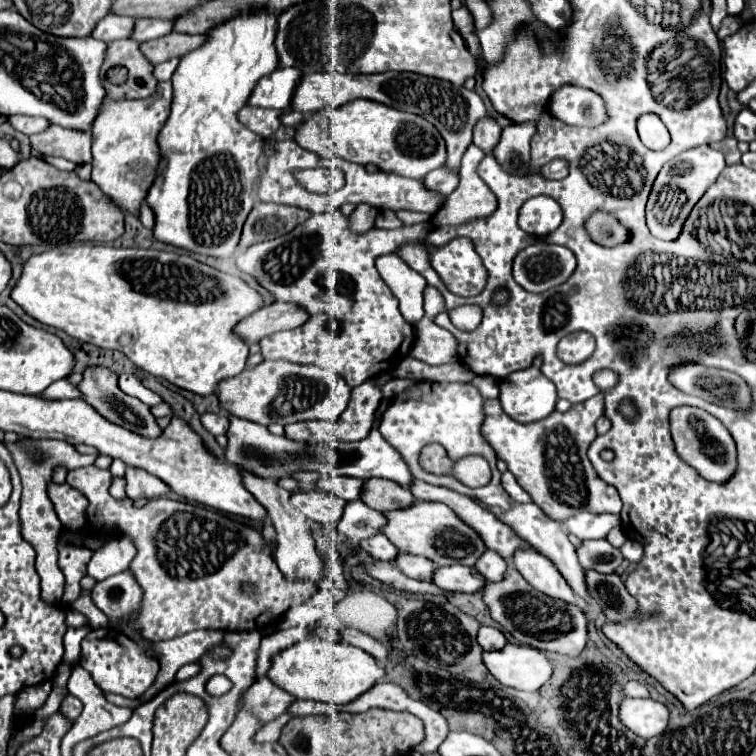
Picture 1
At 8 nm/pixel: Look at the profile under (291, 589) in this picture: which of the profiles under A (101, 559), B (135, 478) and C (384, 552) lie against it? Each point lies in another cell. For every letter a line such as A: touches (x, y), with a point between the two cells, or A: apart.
A: touches (135, 545)
B: touches (159, 497)
C: apart

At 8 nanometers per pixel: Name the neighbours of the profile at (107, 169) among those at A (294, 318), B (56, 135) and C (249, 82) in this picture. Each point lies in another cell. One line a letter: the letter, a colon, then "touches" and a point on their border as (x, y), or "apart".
A: apart
B: touches (91, 146)
C: touches (157, 140)

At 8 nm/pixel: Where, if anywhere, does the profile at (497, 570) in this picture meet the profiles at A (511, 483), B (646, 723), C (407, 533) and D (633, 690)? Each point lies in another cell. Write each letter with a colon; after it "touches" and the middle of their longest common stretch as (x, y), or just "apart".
A: apart
B: apart
C: touches (480, 557)
D: apart

